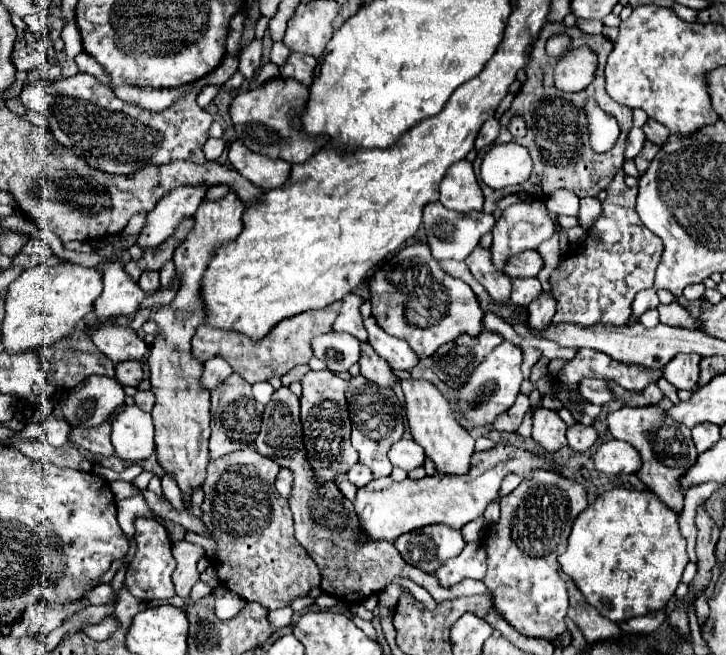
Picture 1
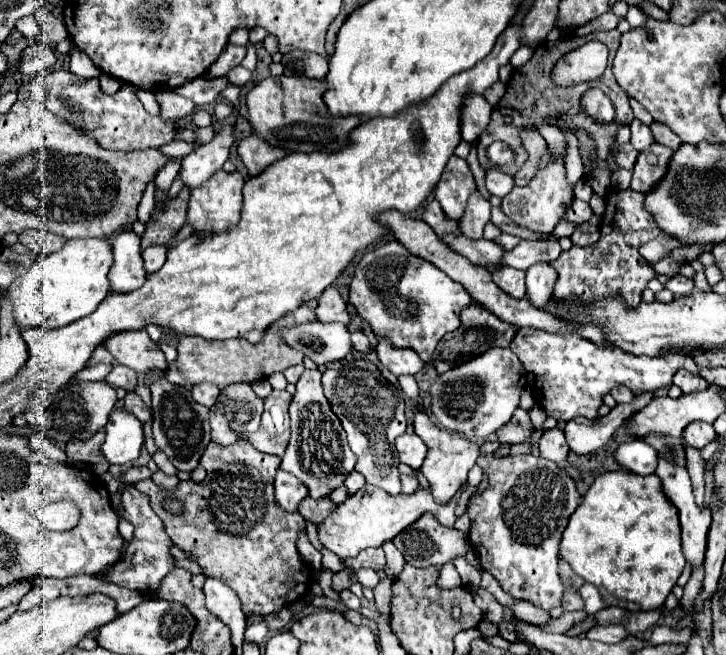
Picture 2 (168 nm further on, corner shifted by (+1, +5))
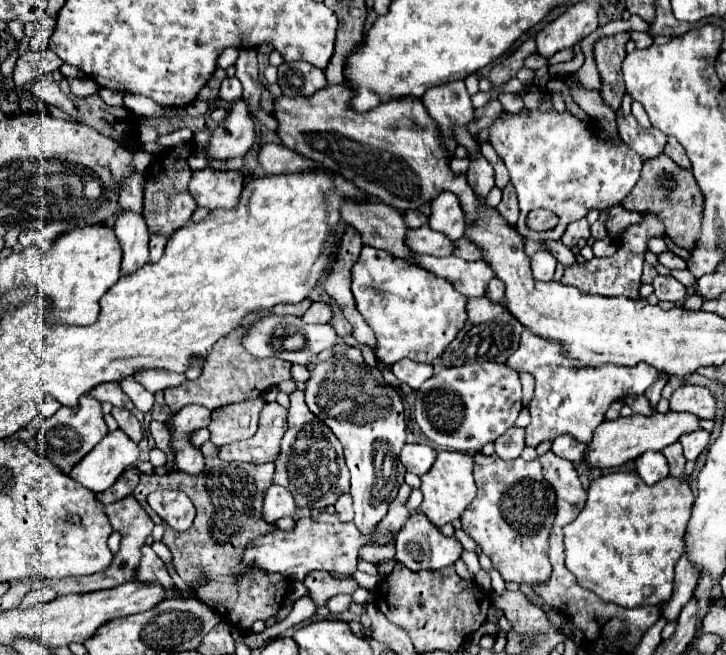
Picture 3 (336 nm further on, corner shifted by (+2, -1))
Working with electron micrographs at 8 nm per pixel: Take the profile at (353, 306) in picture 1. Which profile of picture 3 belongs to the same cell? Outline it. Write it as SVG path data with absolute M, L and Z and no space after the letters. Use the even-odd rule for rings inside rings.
M314 302L308 312L302 316L302 322L306 324L326 324L332 318L332 310L326 302Z

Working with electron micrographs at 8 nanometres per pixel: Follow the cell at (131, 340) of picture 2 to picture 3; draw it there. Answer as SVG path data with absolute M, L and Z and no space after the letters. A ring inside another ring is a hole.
M144 370L144 372L138 372L134 376L136 382L140 382L148 392L156 394L160 390L166 390L166 388L174 388L174 386L180 386L182 382L186 382L186 376L184 374L176 374L176 372L168 372L168 370Z

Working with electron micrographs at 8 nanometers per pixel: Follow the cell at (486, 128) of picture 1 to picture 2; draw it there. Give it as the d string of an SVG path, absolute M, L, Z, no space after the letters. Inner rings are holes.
M469 96L461 116L461 136L465 142L475 142L491 122L491 104L483 96Z

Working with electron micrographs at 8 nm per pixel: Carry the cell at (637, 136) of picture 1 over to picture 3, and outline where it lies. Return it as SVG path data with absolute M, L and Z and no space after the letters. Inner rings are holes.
M622 110L616 112L616 126L618 126L618 134L620 138L640 156L644 156L646 160L656 158L664 152L666 140L668 136L662 134L656 128L642 128L636 118L632 114L624 116Z

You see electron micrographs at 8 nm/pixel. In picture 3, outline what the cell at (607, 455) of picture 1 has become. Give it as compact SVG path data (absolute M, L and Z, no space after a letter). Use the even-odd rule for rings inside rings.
M644 452L640 458L636 458L636 472L646 484L656 484L670 474L670 468L660 452Z

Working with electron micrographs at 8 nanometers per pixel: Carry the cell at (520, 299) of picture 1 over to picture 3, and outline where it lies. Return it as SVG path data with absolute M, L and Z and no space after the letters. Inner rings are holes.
M492 278L486 286L486 296L490 296L494 302L504 302L504 284L498 278Z

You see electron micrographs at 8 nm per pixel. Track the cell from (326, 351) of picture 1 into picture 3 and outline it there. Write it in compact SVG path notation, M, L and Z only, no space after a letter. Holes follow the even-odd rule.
M274 314L252 322L246 334L242 336L242 346L254 358L280 358L290 364L308 364L322 350L334 348L336 344L338 344L338 336L330 324L312 326L312 324L304 324L296 316L274 316Z

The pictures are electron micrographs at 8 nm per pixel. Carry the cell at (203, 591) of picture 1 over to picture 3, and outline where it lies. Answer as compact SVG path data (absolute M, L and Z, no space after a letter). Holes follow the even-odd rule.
M156 541L151 545L152 549L160 557L165 565L170 565L173 562L172 554L168 547L162 541Z

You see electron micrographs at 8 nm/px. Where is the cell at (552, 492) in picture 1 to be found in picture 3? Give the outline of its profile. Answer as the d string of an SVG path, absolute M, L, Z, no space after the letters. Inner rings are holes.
M476 452L472 474L478 494L460 516L462 530L482 546L482 552L492 560L492 566L506 582L526 582L530 586L546 582L552 574L548 534L556 512L556 496L552 486L542 478L540 462L526 462L522 458L506 462L496 454L484 456L482 452Z

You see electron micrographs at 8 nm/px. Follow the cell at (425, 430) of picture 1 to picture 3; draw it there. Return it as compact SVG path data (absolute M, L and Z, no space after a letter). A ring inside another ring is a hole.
M438 450L436 462L434 466L422 476L422 504L420 510L422 514L426 514L426 518L430 518L430 522L434 526L444 526L456 518L462 516L462 512L466 510L466 506L472 502L472 498L476 496L476 484L472 478L472 456L470 454L462 454L462 452L448 452L448 450Z

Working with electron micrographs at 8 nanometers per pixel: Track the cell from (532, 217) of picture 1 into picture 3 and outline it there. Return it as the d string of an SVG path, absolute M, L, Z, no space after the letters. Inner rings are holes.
M528 86L520 92L520 96L524 102L524 108L518 114L502 112L490 126L488 142L494 146L498 156L504 160L506 168L510 170L510 182L516 188L516 196L520 202L520 220L516 224L516 230L530 240L560 240L566 226L584 218L590 210L602 212L602 210L608 210L612 206L620 204L630 194L630 190L636 186L644 158L640 154L634 154L634 150L630 150L624 142L610 140L604 134L604 130L594 128L594 132L592 132L590 122L576 118L570 110L566 110L564 114L558 114L556 110L540 112L540 104L544 102L546 94L540 92L538 88ZM532 208L552 210L560 218L558 226L548 232L532 232L526 226L526 216Z

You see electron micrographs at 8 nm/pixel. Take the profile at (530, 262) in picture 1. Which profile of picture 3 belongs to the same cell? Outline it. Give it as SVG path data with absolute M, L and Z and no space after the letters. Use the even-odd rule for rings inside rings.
M430 226L422 228L410 228L406 230L406 242L412 252L418 254L430 254L430 256L450 256L454 250L454 242L448 240L444 234L430 230Z

